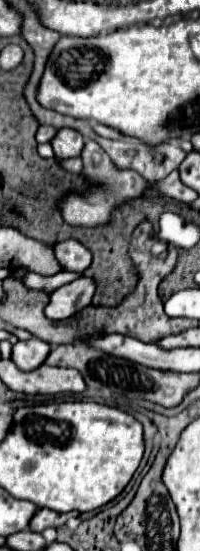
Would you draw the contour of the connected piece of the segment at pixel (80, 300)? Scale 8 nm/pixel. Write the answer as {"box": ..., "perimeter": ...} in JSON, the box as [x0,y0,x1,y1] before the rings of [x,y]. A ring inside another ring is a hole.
{"box":[45,276,95,320],"perimeter":[[[79,276],[71,284],[57,288],[51,294],[51,300],[45,308],[47,318],[65,320],[65,318],[77,314],[79,310],[83,310],[85,306],[91,304],[93,292],[95,292],[95,282],[91,278],[85,278],[85,276]]]}

